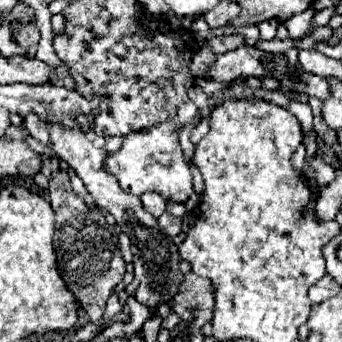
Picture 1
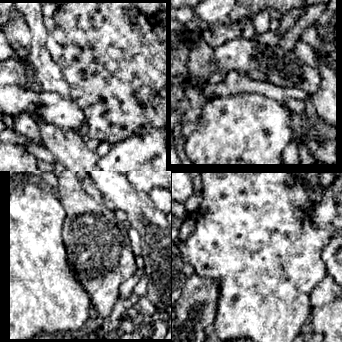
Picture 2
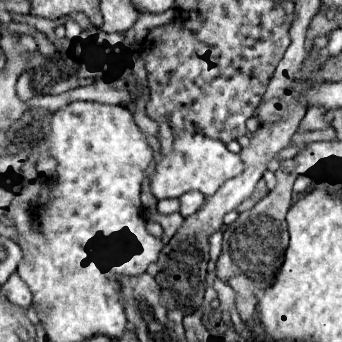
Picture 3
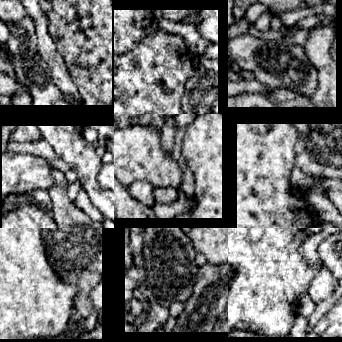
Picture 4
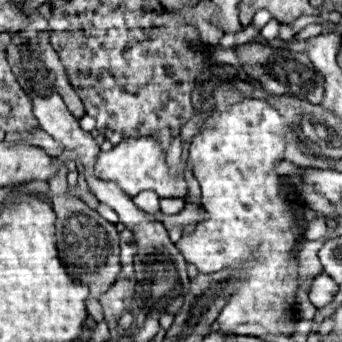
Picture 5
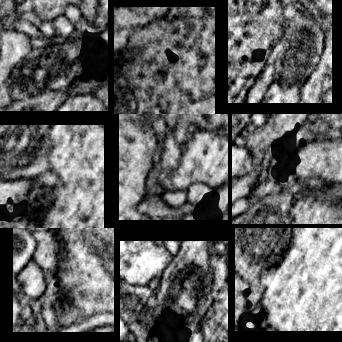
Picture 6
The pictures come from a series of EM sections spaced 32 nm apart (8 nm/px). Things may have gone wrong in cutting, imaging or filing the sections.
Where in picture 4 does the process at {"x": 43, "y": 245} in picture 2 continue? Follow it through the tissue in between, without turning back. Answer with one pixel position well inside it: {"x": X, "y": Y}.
{"x": 4, "y": 293}

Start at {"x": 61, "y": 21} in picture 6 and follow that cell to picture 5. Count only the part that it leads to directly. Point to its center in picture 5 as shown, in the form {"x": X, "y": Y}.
{"x": 271, "y": 32}

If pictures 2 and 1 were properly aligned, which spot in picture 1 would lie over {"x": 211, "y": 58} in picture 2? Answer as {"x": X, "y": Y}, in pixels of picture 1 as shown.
{"x": 218, "y": 65}

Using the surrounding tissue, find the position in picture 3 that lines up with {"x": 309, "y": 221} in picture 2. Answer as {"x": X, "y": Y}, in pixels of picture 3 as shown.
{"x": 33, "y": 220}

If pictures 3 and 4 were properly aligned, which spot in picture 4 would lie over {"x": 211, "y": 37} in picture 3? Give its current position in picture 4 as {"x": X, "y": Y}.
{"x": 120, "y": 46}

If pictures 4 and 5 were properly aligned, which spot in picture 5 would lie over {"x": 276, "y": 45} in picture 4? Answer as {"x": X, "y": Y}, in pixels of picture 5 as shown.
{"x": 282, "y": 53}

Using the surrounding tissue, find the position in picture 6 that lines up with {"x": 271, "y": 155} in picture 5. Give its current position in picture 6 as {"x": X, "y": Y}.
{"x": 60, "y": 166}

